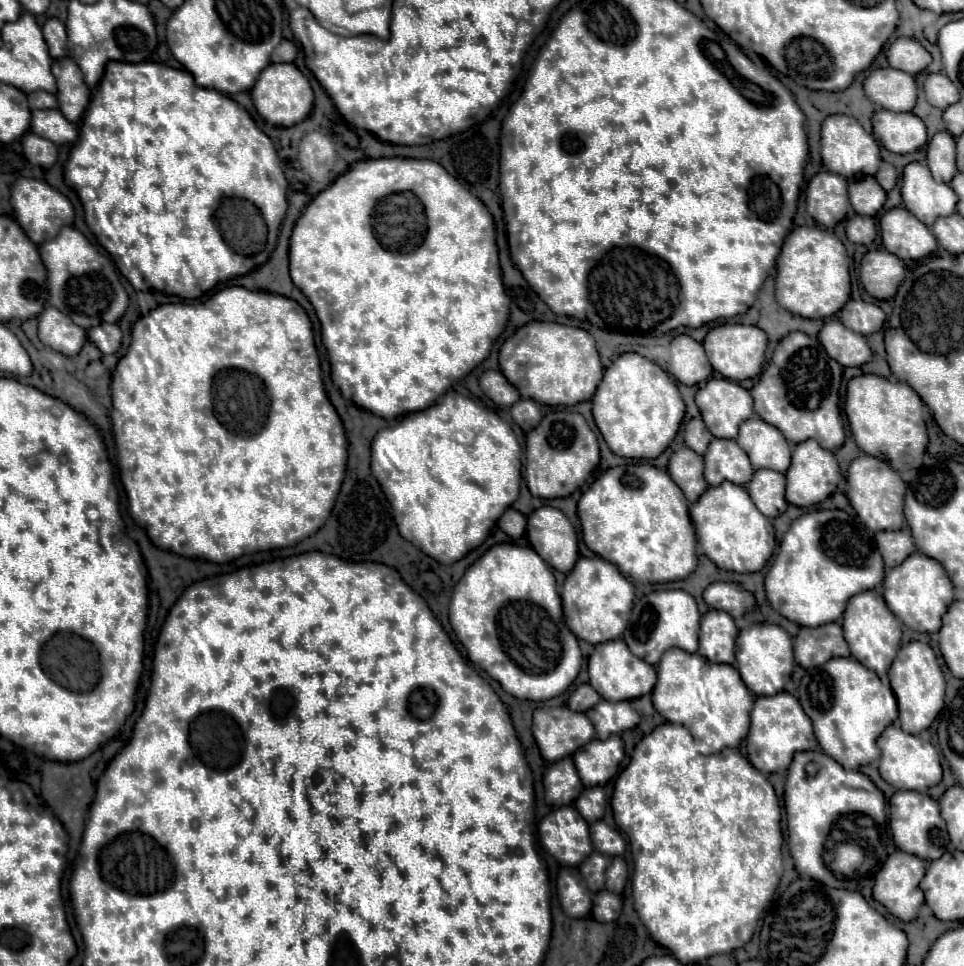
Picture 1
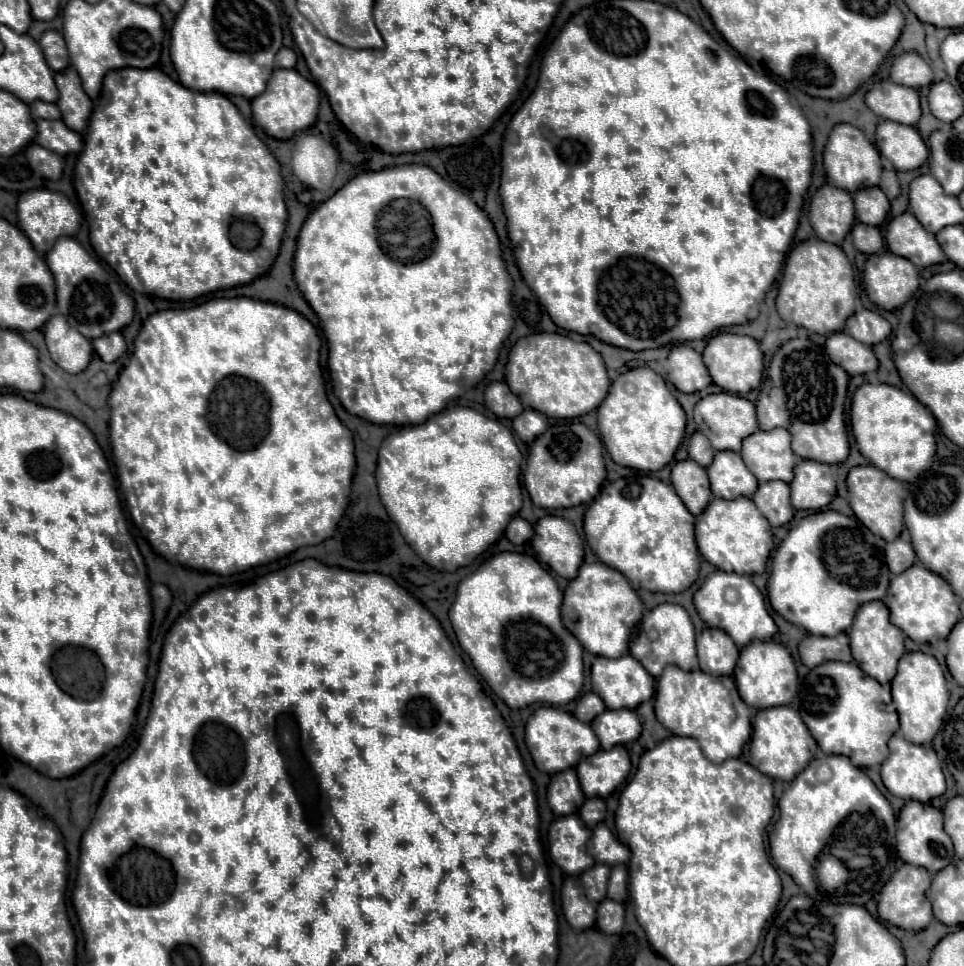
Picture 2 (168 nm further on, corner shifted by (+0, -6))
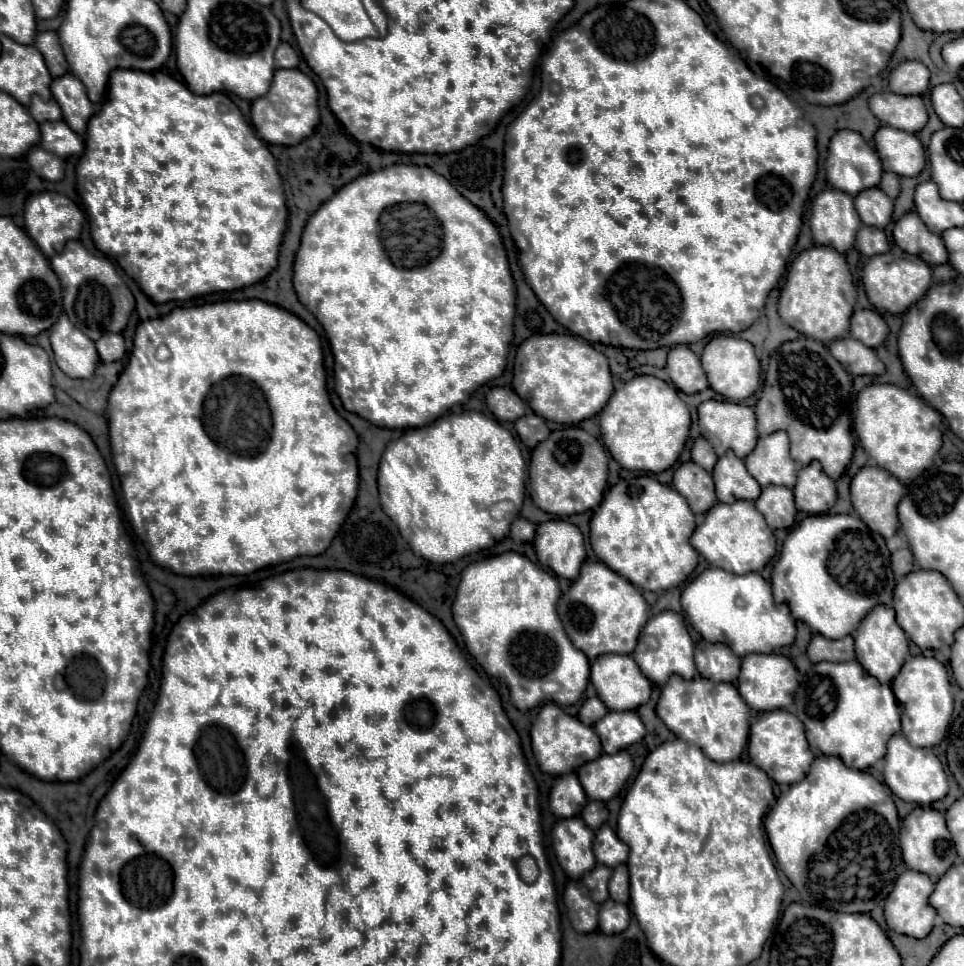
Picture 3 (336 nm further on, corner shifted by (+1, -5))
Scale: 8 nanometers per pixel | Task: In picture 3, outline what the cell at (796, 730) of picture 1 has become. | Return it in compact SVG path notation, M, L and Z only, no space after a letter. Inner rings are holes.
M773 709L769 713L761 713L751 725L749 759L755 767L765 771L773 781L797 783L807 777L815 755L809 749L809 743L805 739L805 727L801 725L801 721L785 709Z

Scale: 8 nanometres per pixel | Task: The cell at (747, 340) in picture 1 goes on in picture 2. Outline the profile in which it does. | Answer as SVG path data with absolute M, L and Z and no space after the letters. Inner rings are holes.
M726 332L718 334L706 344L702 356L704 356L704 364L706 364L714 384L718 384L724 392L746 394L750 390L758 388L762 382L764 358L758 348L758 342L750 336L738 336L738 334L726 334Z

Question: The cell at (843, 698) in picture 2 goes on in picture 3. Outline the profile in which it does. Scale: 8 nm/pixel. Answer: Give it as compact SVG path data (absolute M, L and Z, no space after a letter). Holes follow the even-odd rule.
M857 661L813 665L795 695L795 715L805 725L811 749L837 755L851 769L867 769L881 761L889 737L901 731L901 705L893 691L869 677Z

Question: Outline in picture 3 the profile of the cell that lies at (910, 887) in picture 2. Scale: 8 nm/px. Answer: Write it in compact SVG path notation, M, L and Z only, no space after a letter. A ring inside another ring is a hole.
M903 871L897 881L893 891L887 895L885 899L885 921L887 925L903 935L909 937L927 937L931 927L933 927L933 919L935 919L935 909L929 905L929 895L933 893L933 879L925 873L917 873L917 871Z

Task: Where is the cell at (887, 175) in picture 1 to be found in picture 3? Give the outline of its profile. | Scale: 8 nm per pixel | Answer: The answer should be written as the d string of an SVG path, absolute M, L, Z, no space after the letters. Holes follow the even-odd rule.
M883 173L879 189L883 193L887 193L891 199L895 199L899 195L899 175L895 175L895 173Z

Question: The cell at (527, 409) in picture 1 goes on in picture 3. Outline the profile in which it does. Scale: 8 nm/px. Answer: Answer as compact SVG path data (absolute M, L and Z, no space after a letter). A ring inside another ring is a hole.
M527 413L523 417L519 417L515 421L515 431L519 435L519 439L527 445L527 447L535 447L537 443L541 443L545 437L549 437L549 427L545 425L545 421L541 417L537 417L535 413Z

